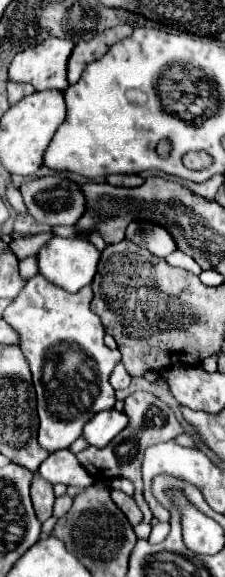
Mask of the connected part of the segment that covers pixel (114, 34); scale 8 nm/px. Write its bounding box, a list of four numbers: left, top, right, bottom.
[68,25,132,85]

